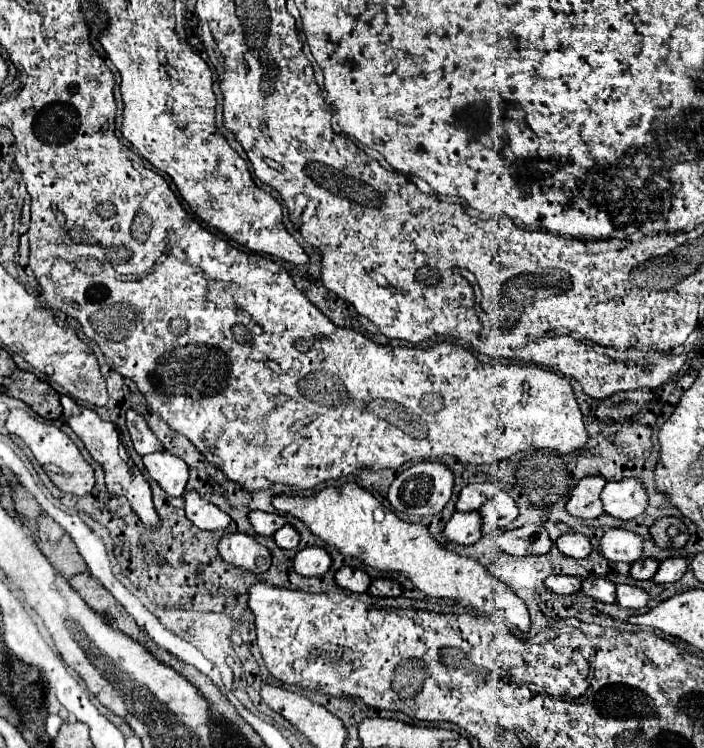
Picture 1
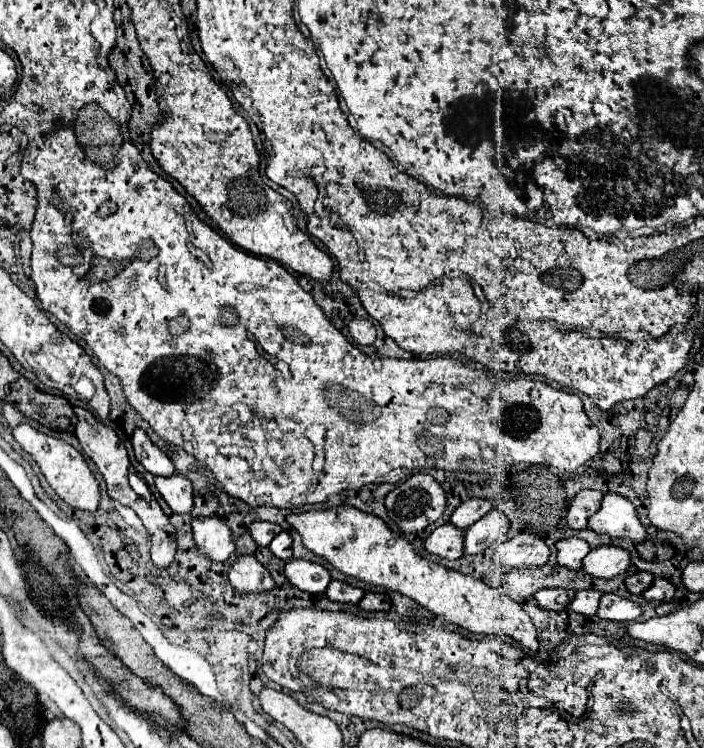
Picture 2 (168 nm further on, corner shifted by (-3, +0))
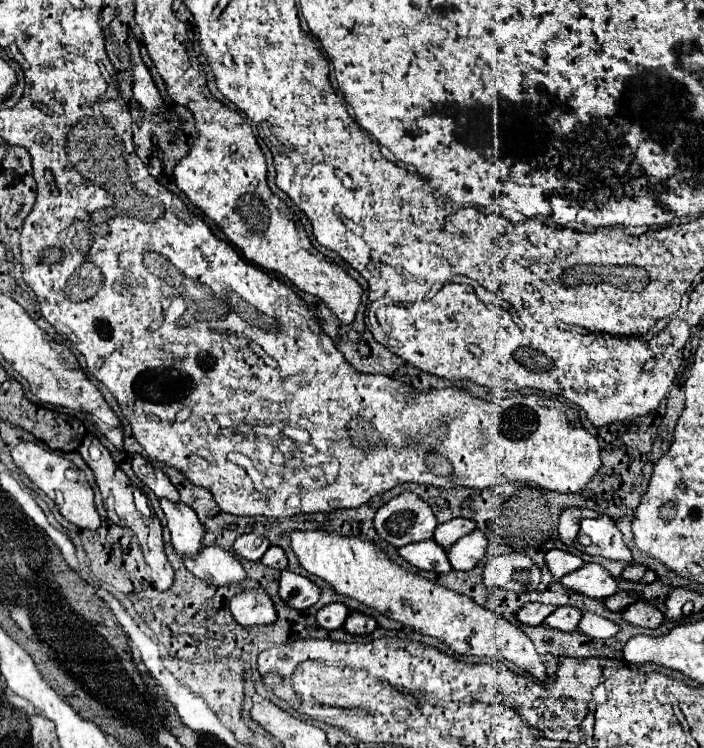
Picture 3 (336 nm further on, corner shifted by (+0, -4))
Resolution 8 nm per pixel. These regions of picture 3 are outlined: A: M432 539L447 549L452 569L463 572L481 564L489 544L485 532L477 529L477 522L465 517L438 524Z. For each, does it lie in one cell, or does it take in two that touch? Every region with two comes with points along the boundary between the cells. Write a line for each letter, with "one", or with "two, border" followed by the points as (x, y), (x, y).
A: two, border (476, 529), (459, 537), (447, 549)

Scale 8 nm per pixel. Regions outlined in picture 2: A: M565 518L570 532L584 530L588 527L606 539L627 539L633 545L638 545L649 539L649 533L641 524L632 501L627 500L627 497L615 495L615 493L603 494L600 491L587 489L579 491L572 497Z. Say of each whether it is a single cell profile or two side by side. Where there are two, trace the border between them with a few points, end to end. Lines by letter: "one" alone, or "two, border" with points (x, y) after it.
A: two, border (603, 494), (599, 508), (588, 519), (586, 522), (587, 526)

